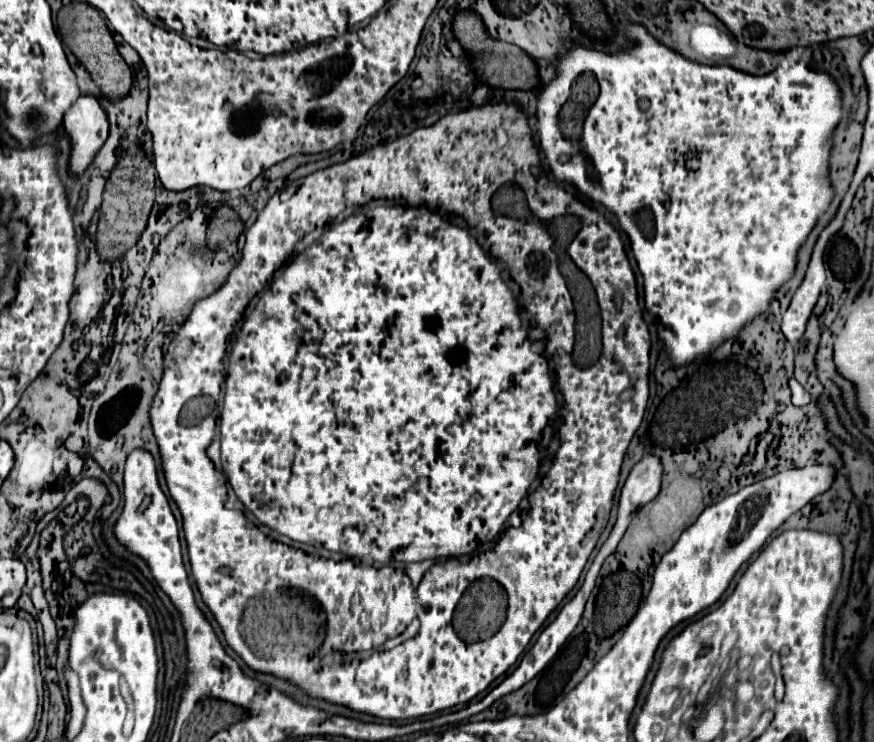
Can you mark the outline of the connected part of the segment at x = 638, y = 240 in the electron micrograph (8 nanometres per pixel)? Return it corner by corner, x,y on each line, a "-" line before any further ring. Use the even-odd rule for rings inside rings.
628,24
626,36
628,36
628,40
634,42
634,46
626,52
616,54
616,56
608,56
606,52
588,50
588,48
574,48
574,50
562,52
562,56
558,58
558,76
542,88
542,94
538,98
538,124
540,124
538,132
540,132
542,150
550,162
552,174
558,180
566,180
566,182
574,184
584,196
588,196
590,200
594,200
598,204
604,204
606,208
610,208
610,212
616,214
620,228
630,238
632,252
634,252
638,268
644,276
646,310
656,312
660,316
658,336
660,336
662,344
668,348
672,364
680,366
680,364
696,360
698,356
708,356
724,340
736,338
740,334
740,330
752,318
756,318
758,314
768,310
772,294
784,282
788,282
792,278
792,272
796,266
796,254
798,254
800,246
804,244
806,236
816,226
818,218
828,208
828,204
832,202
832,196
834,196
834,188
832,188
832,182
828,176
828,150
830,150
832,130
838,126
838,122
844,116
842,94
840,94
838,84
832,78
828,78
828,73
814,71
808,66
800,66
800,64
794,64
792,68
780,66
772,74
750,76
750,74
744,74
744,72
734,70
730,66
707,66
687,60
681,54
654,40
648,34
648,30
644,30
644,26
640,26
640,24
-
584,72
590,72
596,78
596,82
600,86
600,96
596,98
592,108
586,110
582,134
574,142
574,140
564,138
564,134
562,134
560,110
572,94
572,84
-
640,100
648,100
646,110
640,108

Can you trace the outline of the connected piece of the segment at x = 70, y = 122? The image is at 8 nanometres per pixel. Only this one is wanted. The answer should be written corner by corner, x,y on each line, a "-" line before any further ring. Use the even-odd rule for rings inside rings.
80,96
64,114
64,128
72,140
70,172
82,174
108,138
108,116
98,98

